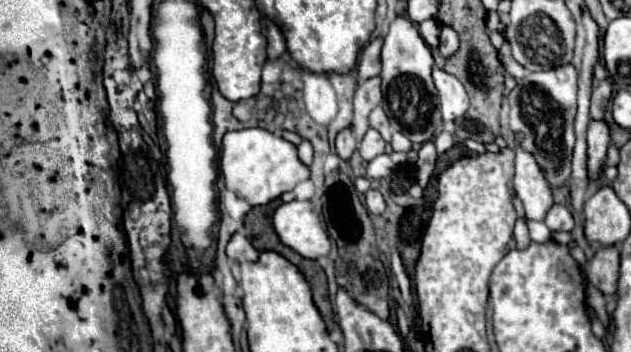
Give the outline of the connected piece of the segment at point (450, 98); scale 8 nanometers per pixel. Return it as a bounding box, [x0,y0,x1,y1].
[433,69,469,123]

